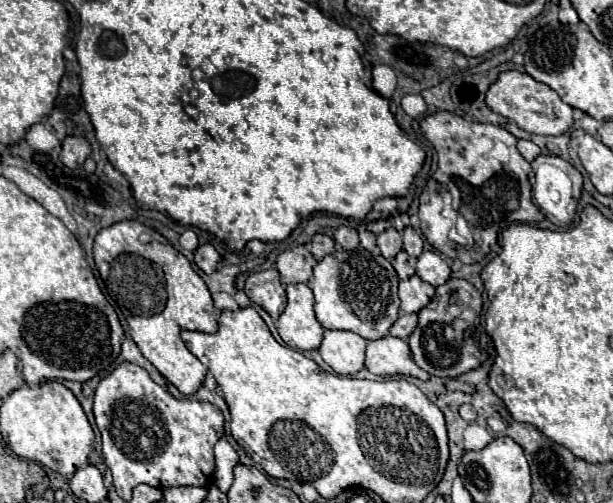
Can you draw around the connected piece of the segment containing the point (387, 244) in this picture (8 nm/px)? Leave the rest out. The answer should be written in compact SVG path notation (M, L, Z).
M388 228L376 236L376 244L386 260L394 260L402 250L402 236L394 228Z

